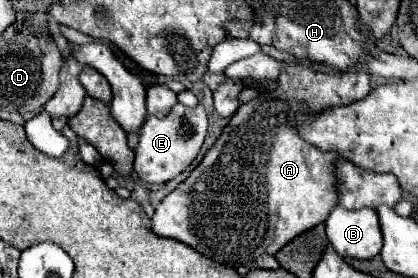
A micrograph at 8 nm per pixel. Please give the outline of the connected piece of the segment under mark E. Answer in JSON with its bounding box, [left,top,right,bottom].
[134,104,208,184]

